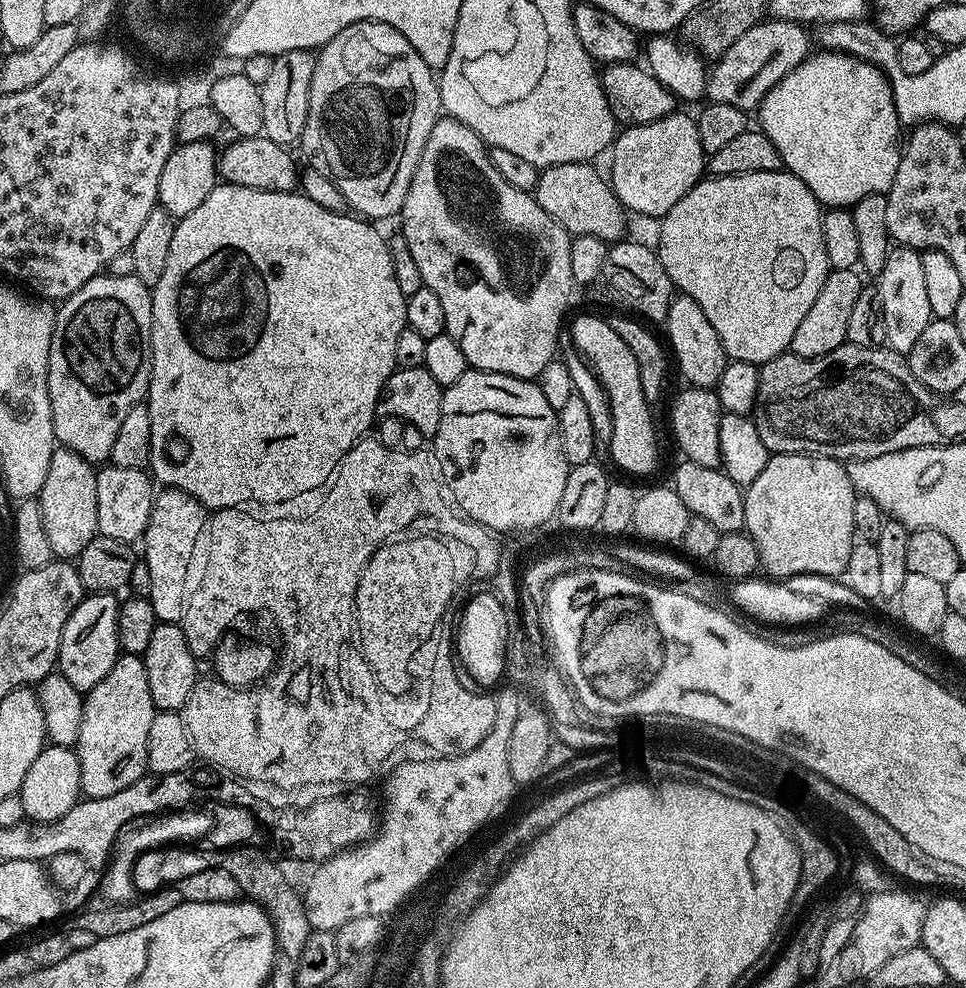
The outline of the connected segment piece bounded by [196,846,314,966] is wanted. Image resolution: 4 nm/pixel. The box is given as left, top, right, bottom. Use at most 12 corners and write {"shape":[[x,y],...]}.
{"shape":[[252,847],[196,856],[238,882],[276,927],[279,963],[299,965],[314,931],[301,893]]}

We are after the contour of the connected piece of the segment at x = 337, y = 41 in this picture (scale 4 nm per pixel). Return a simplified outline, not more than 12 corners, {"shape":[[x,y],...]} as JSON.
{"shape":[[363,20],[319,49],[298,144],[353,213],[406,202],[437,73]]}

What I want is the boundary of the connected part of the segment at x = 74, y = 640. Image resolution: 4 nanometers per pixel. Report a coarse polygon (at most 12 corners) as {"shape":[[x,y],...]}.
{"shape":[[94,592],[62,630],[58,671],[87,694],[122,655],[121,601]]}

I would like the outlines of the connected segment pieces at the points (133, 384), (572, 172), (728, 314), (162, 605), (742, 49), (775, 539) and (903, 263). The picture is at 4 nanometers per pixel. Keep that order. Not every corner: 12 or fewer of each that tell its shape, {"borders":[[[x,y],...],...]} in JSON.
{"borders":[[[101,274],[57,307],[56,443],[93,466],[152,377],[152,293]],[[592,162],[543,169],[538,206],[573,237],[616,242],[626,209]],[[794,173],[697,179],[666,274],[729,361],[785,355],[829,274]],[[164,488],[142,537],[146,599],[157,621],[180,624],[188,566],[206,509]],[[765,18],[711,65],[707,99],[759,109],[810,55],[805,25]],[[769,455],[744,527],[772,576],[839,577],[857,495],[831,456]],[[896,246],[878,273],[885,345],[907,354],[934,318],[920,252]]]}

